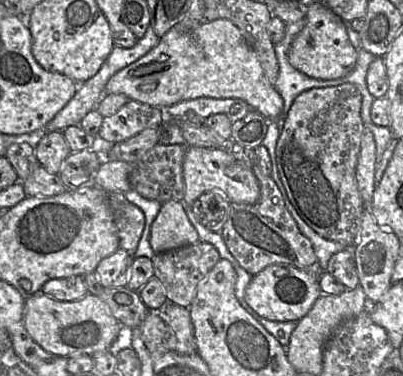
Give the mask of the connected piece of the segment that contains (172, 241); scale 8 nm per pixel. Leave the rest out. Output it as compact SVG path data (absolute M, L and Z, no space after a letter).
M167 201L151 226L150 244L155 254L193 245L199 236L187 217L183 202Z

